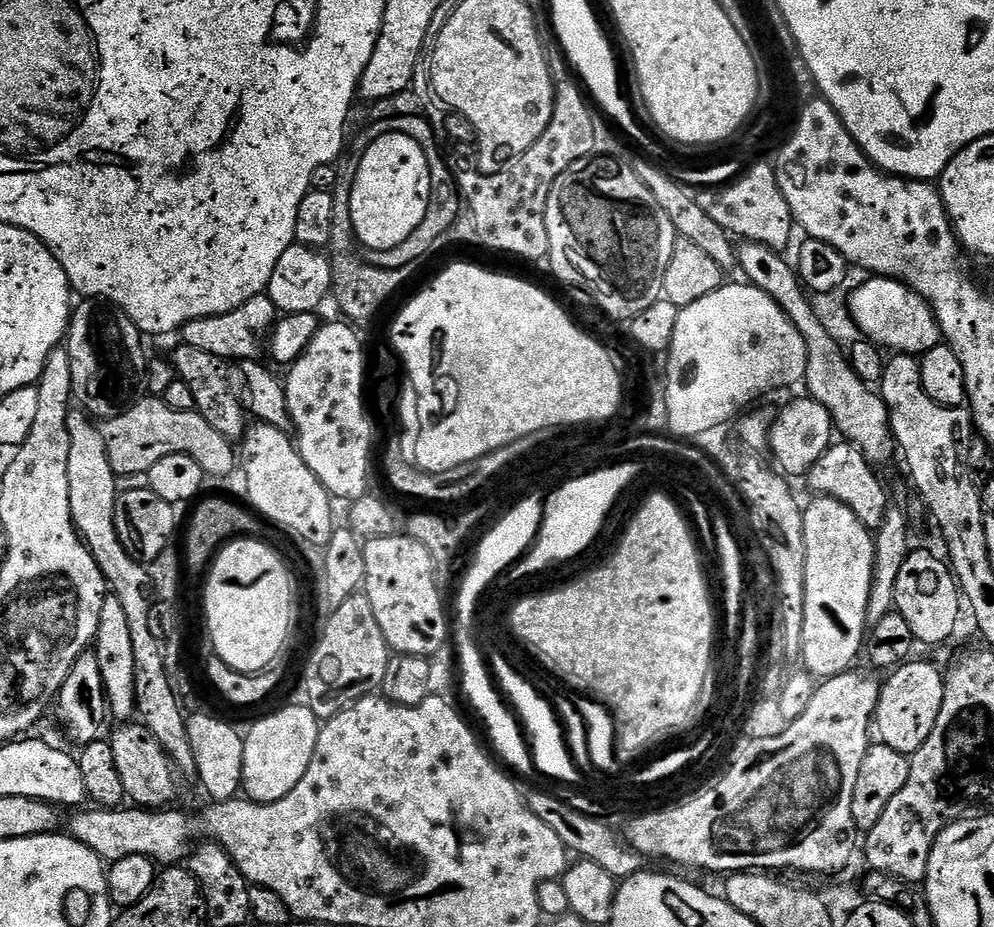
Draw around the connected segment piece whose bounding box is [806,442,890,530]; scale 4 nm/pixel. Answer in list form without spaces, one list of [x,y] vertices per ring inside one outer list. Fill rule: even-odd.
[[[833,442],[810,466],[806,482],[813,488],[816,496],[829,496],[842,502],[842,506],[850,506],[858,522],[862,522],[870,530],[875,530],[884,521],[884,515],[890,507],[888,492],[884,489],[884,484],[876,472],[879,471],[865,458],[862,450],[858,450],[856,444]]]

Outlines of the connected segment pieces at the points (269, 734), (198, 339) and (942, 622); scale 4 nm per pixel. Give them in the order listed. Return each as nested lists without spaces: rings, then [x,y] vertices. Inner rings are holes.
[[[303,703],[262,717],[244,736],[243,795],[256,804],[269,804],[286,798],[286,794],[302,782],[302,774],[306,774],[310,758],[314,758],[314,746],[318,746],[321,727],[321,721]]]
[[[255,296],[250,298],[250,302],[242,302],[242,306],[238,306],[234,310],[230,310],[226,314],[218,314],[217,316],[207,316],[206,318],[194,318],[190,322],[186,322],[182,329],[183,343],[196,347],[197,350],[202,350],[206,354],[214,354],[218,358],[229,362],[239,362],[242,360],[254,360],[261,354],[260,351],[265,351],[266,337],[271,333],[278,319],[278,309],[274,306],[272,299],[267,296]]]
[[[913,550],[908,553],[898,573],[895,611],[906,618],[913,641],[924,644],[944,644],[956,632],[956,623],[962,612],[962,593],[952,574],[951,567],[932,552]]]

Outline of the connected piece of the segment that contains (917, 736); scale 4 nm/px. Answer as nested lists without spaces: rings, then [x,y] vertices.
[[[909,659],[891,673],[887,681],[883,681],[880,690],[880,701],[874,713],[874,732],[879,743],[890,746],[890,750],[898,750],[903,756],[911,757],[930,738],[930,730],[934,730],[934,722],[938,722],[938,714],[942,710],[944,697],[943,671],[939,672],[932,664],[924,660]]]

